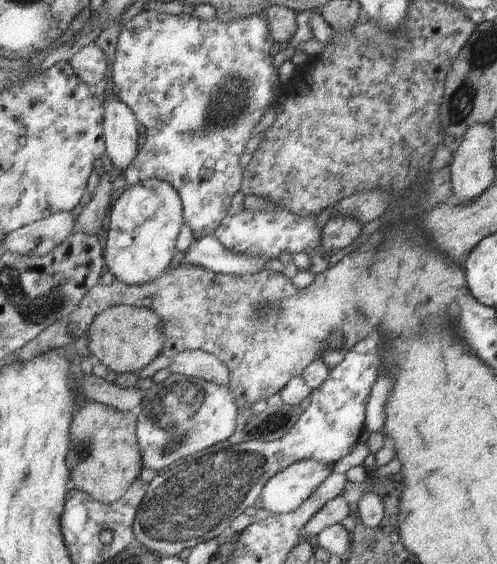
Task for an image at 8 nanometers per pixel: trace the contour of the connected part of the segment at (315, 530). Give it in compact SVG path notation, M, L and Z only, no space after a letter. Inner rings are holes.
M345 496L336 497L324 505L319 513L311 517L301 534L305 534L306 538L319 537L325 529L335 524L341 524L349 515L351 515L351 509L349 509L349 502Z

